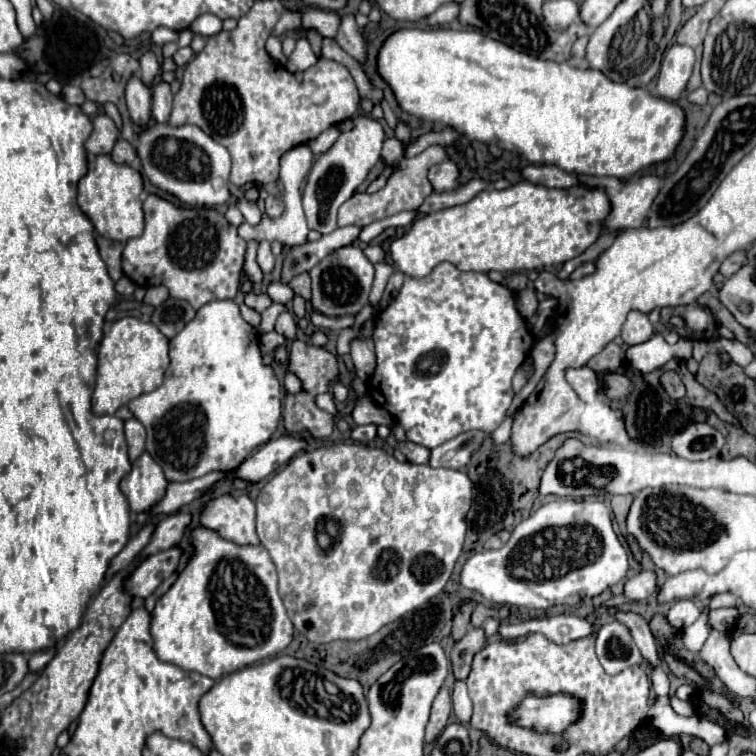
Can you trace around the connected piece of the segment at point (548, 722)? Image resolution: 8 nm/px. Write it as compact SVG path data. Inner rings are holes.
M559 694L549 698L527 696L511 720L519 726L533 728L537 732L561 732L571 722L575 722L579 712L579 702L571 696Z

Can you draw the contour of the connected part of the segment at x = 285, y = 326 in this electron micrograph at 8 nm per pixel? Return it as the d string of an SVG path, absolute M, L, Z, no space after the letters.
M283 312L283 314L277 318L275 330L277 330L279 334L283 334L285 338L293 340L293 338L295 338L295 332L297 332L297 322L295 322L293 314L289 314L289 312Z

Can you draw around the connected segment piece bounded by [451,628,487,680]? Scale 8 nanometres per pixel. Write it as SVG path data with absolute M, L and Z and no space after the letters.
M469 628L469 632L459 642L455 642L451 650L451 664L453 664L453 672L457 680L467 678L471 660L485 646L485 642L487 642L487 636L483 628Z

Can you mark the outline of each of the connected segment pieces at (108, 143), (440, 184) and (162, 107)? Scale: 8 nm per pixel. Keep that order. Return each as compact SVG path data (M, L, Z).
M99 114L93 120L93 132L85 142L87 152L91 154L109 154L113 150L113 144L117 140L117 128L115 122L107 114Z
M451 160L429 168L429 182L435 192L451 192L451 190L459 188L459 176L461 176L461 172L459 172L457 164Z
M165 80L153 84L153 106L151 106L151 114L153 114L153 118L157 122L167 122L169 120L171 102L173 102L171 86Z

